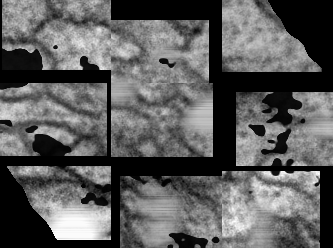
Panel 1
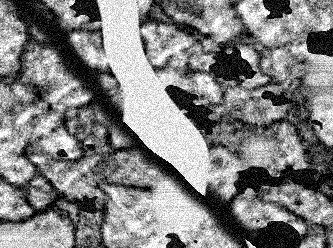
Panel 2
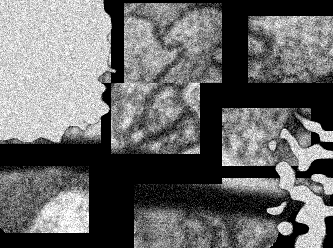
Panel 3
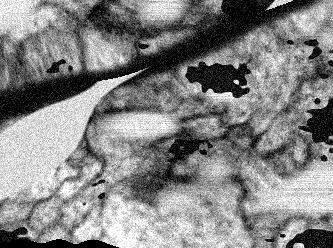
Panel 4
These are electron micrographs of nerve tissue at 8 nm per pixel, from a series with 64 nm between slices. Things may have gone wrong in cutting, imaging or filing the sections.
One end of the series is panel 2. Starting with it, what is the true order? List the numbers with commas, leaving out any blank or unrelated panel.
2, 1, 4, 3

